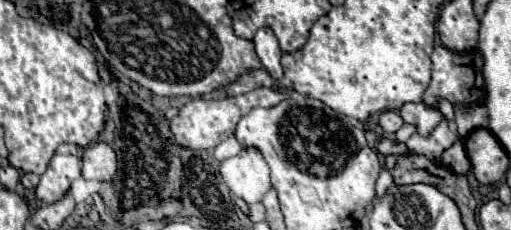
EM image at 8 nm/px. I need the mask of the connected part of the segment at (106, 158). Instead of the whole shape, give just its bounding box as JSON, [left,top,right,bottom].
[82,141,116,181]

